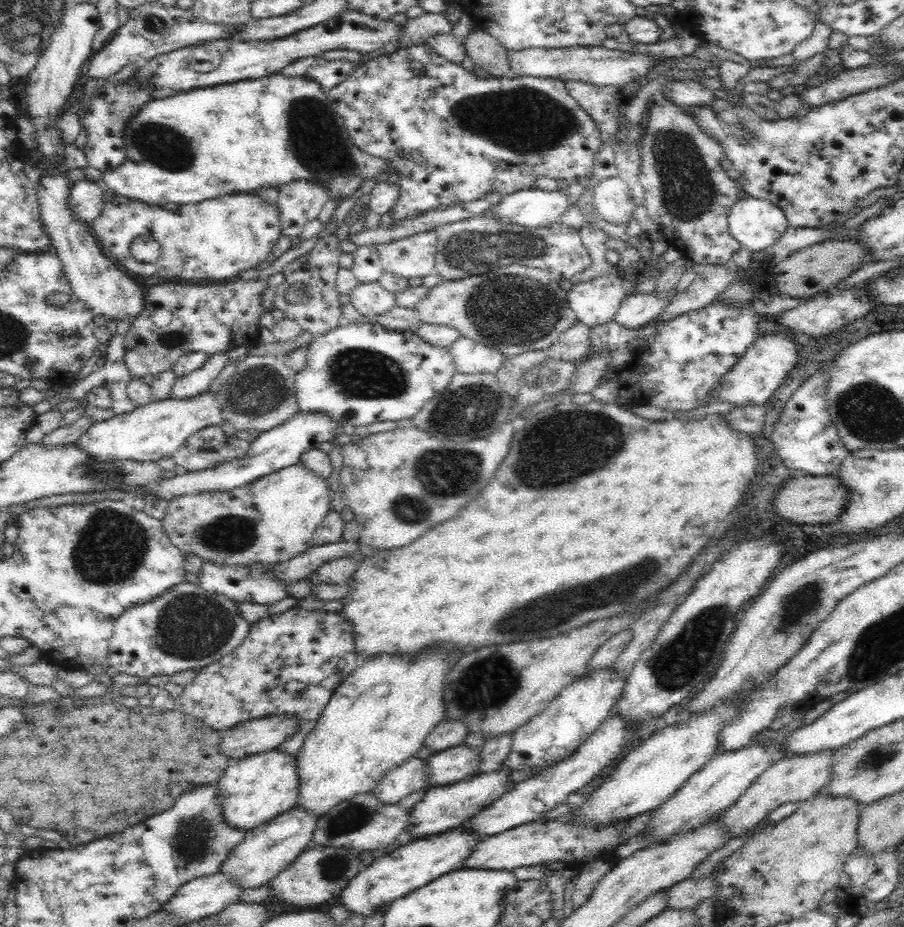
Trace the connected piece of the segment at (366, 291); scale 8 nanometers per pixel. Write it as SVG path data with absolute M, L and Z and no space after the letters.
M379 281L358 284L349 295L350 302L367 318L380 316L396 306L396 295L384 289Z

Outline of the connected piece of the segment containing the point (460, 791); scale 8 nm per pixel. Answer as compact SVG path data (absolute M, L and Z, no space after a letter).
M501 764L491 772L478 772L470 779L447 785L436 785L427 789L423 799L410 810L409 830L414 838L429 837L431 834L443 833L466 824L470 818L474 818L476 814L492 806L494 800L511 789L516 783L510 778L512 771L510 767Z

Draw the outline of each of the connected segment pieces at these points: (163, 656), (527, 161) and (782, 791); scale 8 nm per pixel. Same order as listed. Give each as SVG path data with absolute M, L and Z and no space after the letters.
M184 580L171 586L148 602L138 603L126 609L116 618L108 643L107 666L118 674L129 674L138 678L166 676L183 670L199 670L212 662L218 662L248 636L251 623L242 615L240 602L214 591L204 590L198 583Z
M425 42L402 47L360 64L360 66L356 67L356 70L352 70L349 73L348 78L339 82L327 95L335 106L336 111L343 118L352 144L366 154L380 157L381 160L388 159L390 165L392 165L392 172L398 174L398 185L400 185L402 192L400 192L400 198L396 207L391 211L392 221L399 221L412 215L422 214L432 210L432 208L438 208L438 206L452 206L452 204L458 204L459 202L473 201L483 197L490 191L500 191L502 194L508 195L522 189L535 188L533 184L534 179L541 176L548 176L554 180L590 177L594 153L599 151L599 146L603 140L603 134L596 128L594 121L576 103L575 98L571 97L565 81L557 78L543 80L522 79L517 76L482 79L475 74L469 74L462 66L439 56Z
M826 749L790 755L769 766L754 782L748 790L721 813L724 827L732 831L732 837L744 834L748 829L756 826L769 812L778 808L785 802L804 802L820 793L824 786L832 780L832 758L836 750Z

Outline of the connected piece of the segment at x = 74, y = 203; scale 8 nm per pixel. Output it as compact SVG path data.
M81 179L73 183L70 202L74 218L92 223L104 210L105 192L94 180Z

